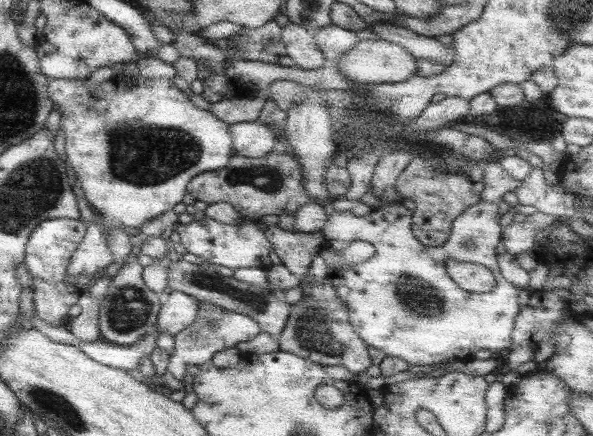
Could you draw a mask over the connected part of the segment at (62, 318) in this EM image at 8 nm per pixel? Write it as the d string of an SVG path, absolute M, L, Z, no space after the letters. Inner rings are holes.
M32 278L31 297L37 317L53 327L66 324L69 320L68 312L79 301L81 289L65 281L53 285L42 279Z

